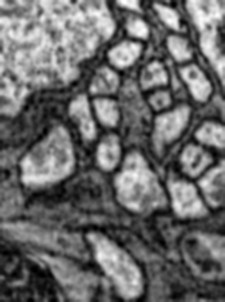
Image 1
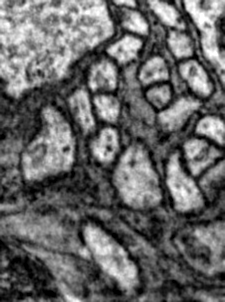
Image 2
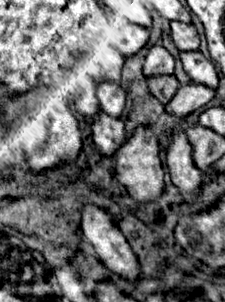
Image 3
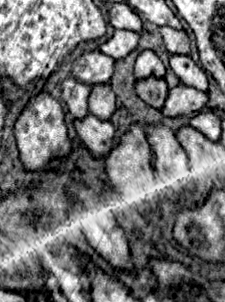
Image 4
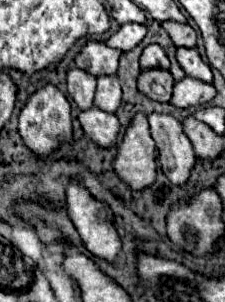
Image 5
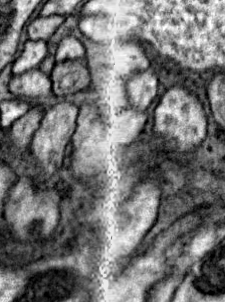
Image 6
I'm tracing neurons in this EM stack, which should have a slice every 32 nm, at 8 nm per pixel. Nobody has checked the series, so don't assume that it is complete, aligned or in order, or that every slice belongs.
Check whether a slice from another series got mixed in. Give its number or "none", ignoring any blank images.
none

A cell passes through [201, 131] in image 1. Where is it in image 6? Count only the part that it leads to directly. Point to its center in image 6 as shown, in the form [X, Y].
[9, 110]

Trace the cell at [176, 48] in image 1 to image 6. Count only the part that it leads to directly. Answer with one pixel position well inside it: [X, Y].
[43, 26]

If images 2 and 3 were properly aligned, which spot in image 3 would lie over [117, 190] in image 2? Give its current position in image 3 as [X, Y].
[121, 186]

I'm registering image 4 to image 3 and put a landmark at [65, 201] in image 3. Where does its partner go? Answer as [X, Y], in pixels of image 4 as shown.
[56, 209]

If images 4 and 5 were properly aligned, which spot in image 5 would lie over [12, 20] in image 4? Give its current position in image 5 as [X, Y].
[18, 17]

